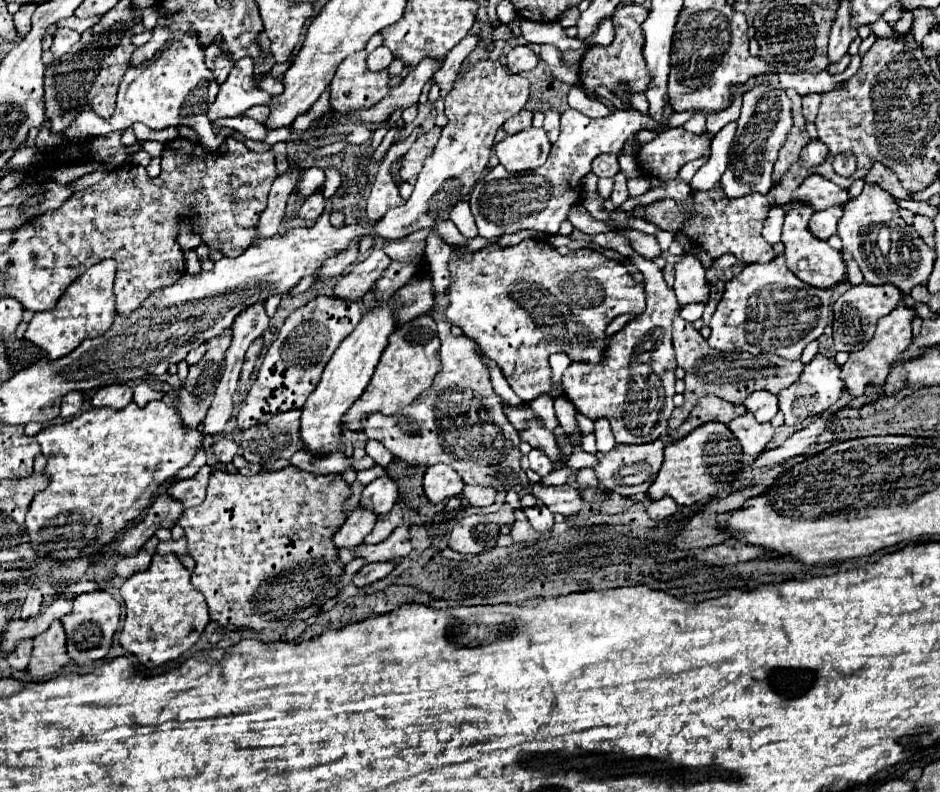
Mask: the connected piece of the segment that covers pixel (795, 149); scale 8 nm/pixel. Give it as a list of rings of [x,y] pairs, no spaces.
[[[789,90],[787,96],[793,100],[793,128],[789,130],[779,150],[779,160],[775,162],[775,170],[773,170],[773,182],[781,180],[781,176],[789,170],[789,166],[799,160],[799,152],[809,142],[809,134],[805,132],[805,118],[801,114],[801,96],[793,90]]]

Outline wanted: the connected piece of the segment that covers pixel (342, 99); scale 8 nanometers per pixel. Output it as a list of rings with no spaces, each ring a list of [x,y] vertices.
[[[355,52],[345,58],[337,74],[329,86],[331,92],[331,108],[347,114],[357,108],[371,108],[377,104],[389,90],[389,74],[387,70],[371,72],[367,68],[367,52]]]

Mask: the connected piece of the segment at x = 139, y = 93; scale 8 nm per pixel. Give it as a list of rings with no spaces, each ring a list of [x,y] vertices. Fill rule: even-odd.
[[[177,34],[173,46],[165,46],[165,50],[161,50],[151,62],[125,72],[117,94],[115,112],[107,122],[111,124],[111,130],[121,132],[131,128],[135,122],[143,122],[153,130],[189,126],[201,136],[201,146],[209,152],[215,152],[225,140],[223,134],[213,132],[213,126],[207,118],[207,106],[211,106],[217,92],[219,84],[203,62],[203,48],[197,44],[197,36]]]

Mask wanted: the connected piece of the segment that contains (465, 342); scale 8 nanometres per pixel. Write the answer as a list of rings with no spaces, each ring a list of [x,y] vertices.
[[[429,234],[427,248],[425,248],[425,258],[429,262],[435,292],[439,294],[435,298],[433,318],[439,326],[443,368],[435,376],[435,382],[431,384],[431,390],[425,390],[413,404],[409,404],[401,412],[397,412],[393,416],[369,414],[367,418],[363,418],[363,432],[367,434],[367,438],[381,442],[393,456],[401,458],[407,464],[433,466],[433,464],[443,462],[443,464],[455,468],[465,484],[481,484],[481,486],[495,486],[497,490],[521,492],[523,488],[529,486],[529,480],[527,480],[525,472],[519,466],[521,438],[515,432],[515,428],[511,426],[511,422],[507,420],[507,416],[503,412],[503,406],[501,406],[501,398],[493,392],[489,370],[485,368],[479,354],[475,352],[475,342],[467,336],[453,336],[451,334],[451,322],[447,322],[447,318],[443,318],[443,310],[447,308],[447,286],[451,286],[451,276],[449,276],[449,268],[447,268],[451,252],[453,252],[453,248],[449,244],[445,244],[437,234]]]

